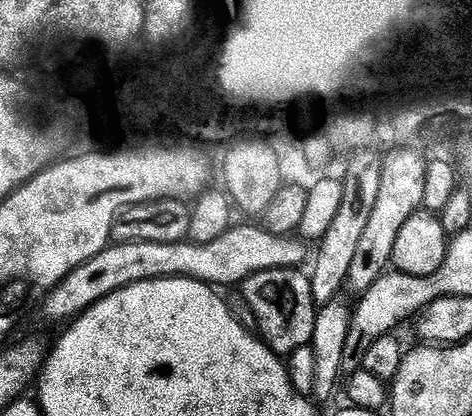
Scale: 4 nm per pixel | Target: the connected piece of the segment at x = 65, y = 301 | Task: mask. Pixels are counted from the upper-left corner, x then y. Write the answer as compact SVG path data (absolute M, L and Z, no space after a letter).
M251 224L232 226L221 238L214 242L193 244L183 240L162 244L153 241L135 243L112 243L101 254L89 258L77 270L73 270L46 297L47 312L57 319L66 316L78 317L93 307L98 300L104 300L122 288L146 280L169 280L182 278L199 280L202 284L220 286L219 284L242 285L253 274L278 268L299 268L307 256L308 245L302 239L291 236L269 234L262 226L255 228Z

